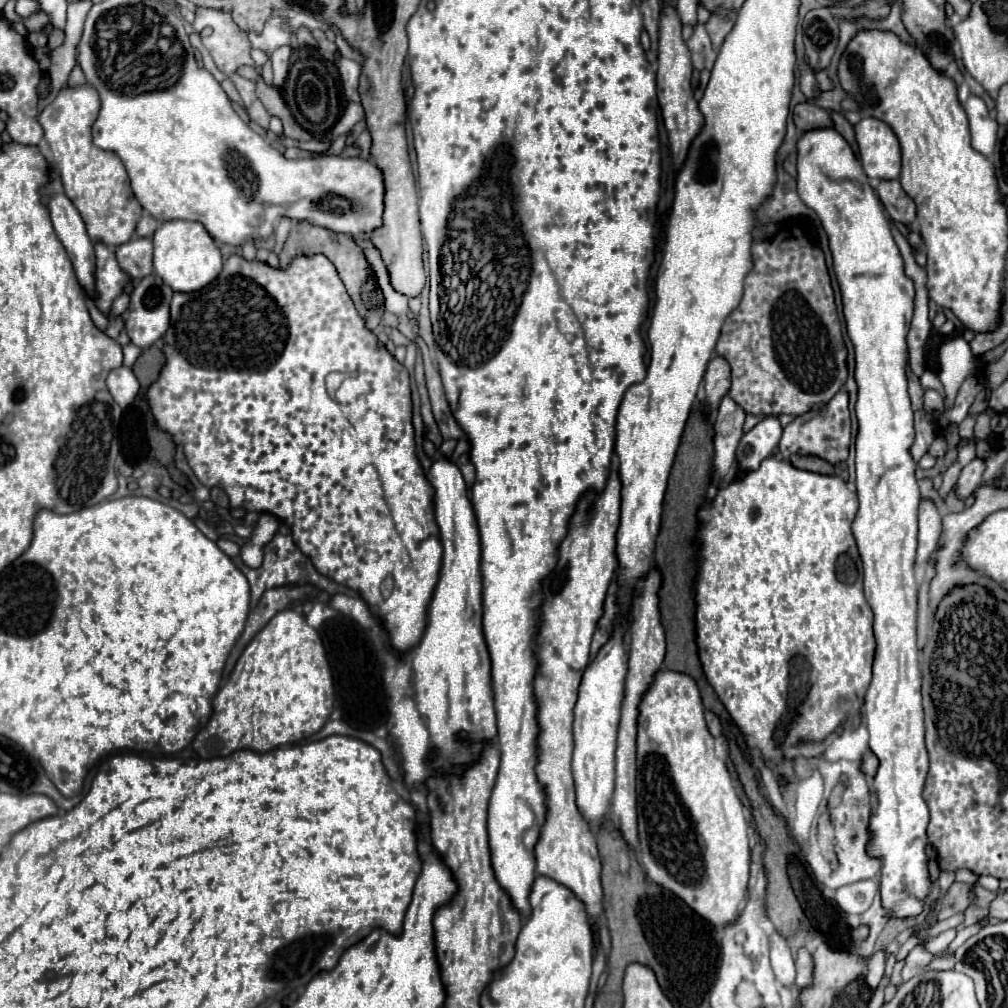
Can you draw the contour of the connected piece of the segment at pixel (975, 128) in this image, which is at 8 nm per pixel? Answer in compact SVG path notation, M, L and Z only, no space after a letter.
M969 95L967 103L963 107L965 107L965 113L969 117L973 149L989 157L993 153L993 147L995 147L997 121L993 121L989 117L985 101L981 97L977 97L977 95Z

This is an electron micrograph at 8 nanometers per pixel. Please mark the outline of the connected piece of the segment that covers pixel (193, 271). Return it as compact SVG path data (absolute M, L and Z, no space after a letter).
M173 219L161 223L161 227L153 235L153 245L155 245L155 253L153 253L155 273L173 291L181 291L181 293L199 291L201 287L211 283L223 267L223 257L219 253L219 247L215 245L215 239L207 233L207 229L199 221Z

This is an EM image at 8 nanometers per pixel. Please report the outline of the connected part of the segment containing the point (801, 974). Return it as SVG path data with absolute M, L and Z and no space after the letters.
M803 945L795 957L795 971L797 971L797 977L795 977L795 995L799 997L799 991L803 991L803 987L811 987L811 971L815 969L813 965L813 957L809 953L809 949Z

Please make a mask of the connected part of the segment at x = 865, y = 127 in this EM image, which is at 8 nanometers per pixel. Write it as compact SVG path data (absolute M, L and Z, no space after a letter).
M863 117L855 125L855 137L859 145L859 155L861 155L861 165L863 171L867 173L869 179L897 179L901 173L901 147L891 131L891 127L875 117Z

